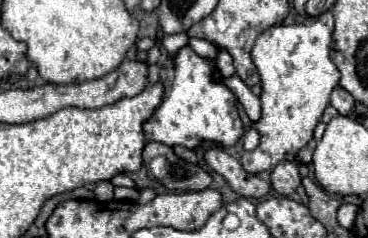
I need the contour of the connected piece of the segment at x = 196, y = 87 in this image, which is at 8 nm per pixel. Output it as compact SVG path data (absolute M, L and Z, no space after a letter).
M183 46L175 54L173 64L173 86L163 98L161 106L157 106L153 116L143 124L145 140L161 142L171 148L175 146L175 142L189 148L195 148L201 142L213 142L225 148L233 146L243 136L243 122L237 112L235 94L223 84L223 76L217 70L217 62L195 54L191 46Z

